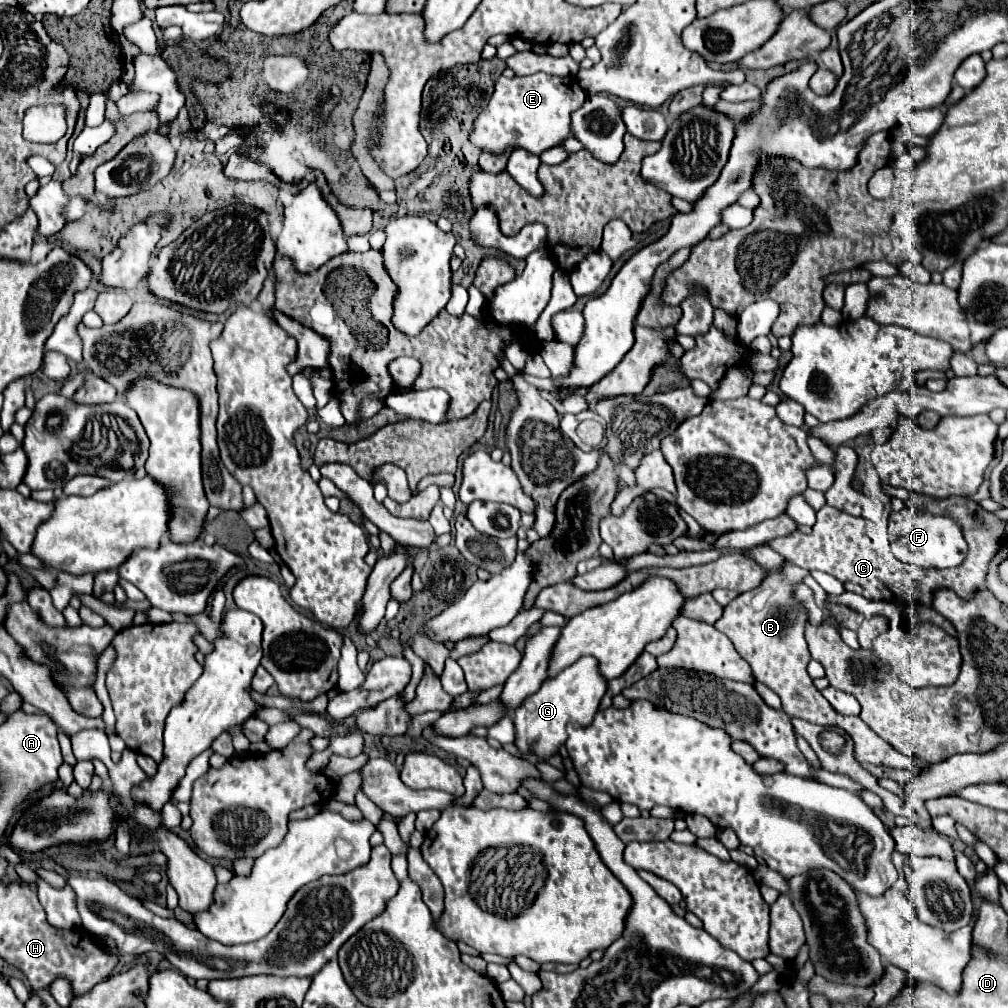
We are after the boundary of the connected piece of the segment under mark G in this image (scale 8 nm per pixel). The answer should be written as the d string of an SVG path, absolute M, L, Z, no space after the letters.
M582 657L574 665L562 669L556 677L546 679L542 687L526 697L522 705L514 711L516 725L516 745L520 751L534 751L538 757L550 757L566 741L566 725L570 721L578 725L588 725L598 711L600 699L608 691L608 679L600 673L596 657Z

